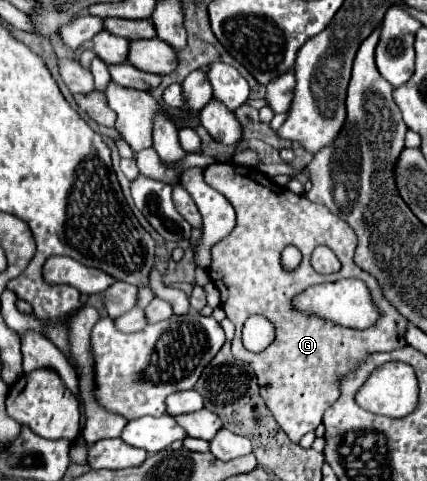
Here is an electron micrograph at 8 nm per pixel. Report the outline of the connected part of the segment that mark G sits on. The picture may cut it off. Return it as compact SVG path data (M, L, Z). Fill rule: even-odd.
M212 163L212 165L208 165L204 169L204 181L212 189L222 193L232 203L232 207L236 209L236 221L238 221L236 231L232 231L228 237L224 237L222 241L218 241L212 247L212 263L208 267L208 275L212 277L212 283L220 291L220 305L224 307L228 319L236 327L236 335L232 339L232 353L234 353L236 359L246 361L254 369L264 403L272 411L272 415L278 421L278 425L282 427L282 431L294 443L298 443L300 437L304 437L308 431L314 431L322 423L322 415L326 413L326 409L336 403L336 399L340 397L340 379L344 375L354 371L372 353L394 351L394 349L400 349L400 347L406 345L404 335L406 335L408 319L402 317L398 313L398 309L394 305L390 305L390 301L382 295L382 287L378 287L378 281L370 273L356 267L356 263L352 259L354 257L354 247L356 247L354 231L348 227L348 223L344 219L338 219L338 215L330 213L328 207L310 203L306 197L296 195L290 189L276 185L270 177L260 173L258 169L246 169L246 167L240 167L240 165L234 165L234 163ZM286 245L296 245L302 251L302 263L294 271L286 271L280 265L280 255L282 255L282 249ZM316 245L328 245L336 253L336 257L342 263L342 269L338 273L320 275L312 269L310 253ZM344 277L356 277L356 279L366 281L366 285L372 291L372 297L374 297L376 305L382 311L382 317L380 317L378 325L374 325L370 329L364 329L364 331L356 331L356 329L334 325L326 319L318 319L316 315L300 313L292 305L292 299L298 293L306 291L306 287L326 283L326 281L338 281L338 279L344 279ZM252 313L268 317L276 327L276 339L262 353L250 353L242 347L242 323Z

